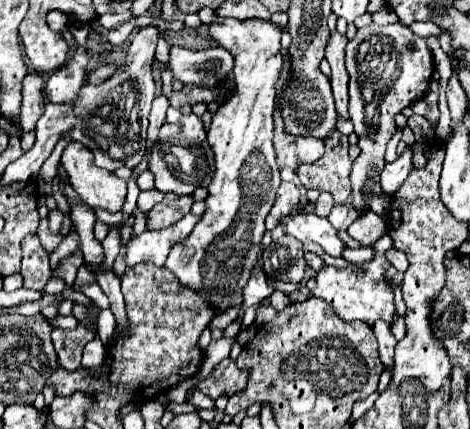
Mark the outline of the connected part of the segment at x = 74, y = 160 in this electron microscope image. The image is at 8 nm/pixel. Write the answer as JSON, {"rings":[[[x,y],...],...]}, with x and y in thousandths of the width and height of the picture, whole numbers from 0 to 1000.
{"rings":[[[149,331],[132,354],[132,387],[149,415],[153,438],[179,476],[230,494],[255,494],[268,466],[268,424],[238,401],[200,382],[200,364],[183,340]]]}

